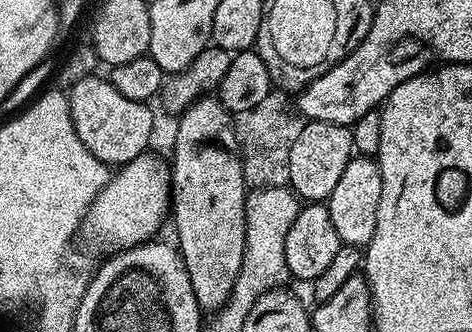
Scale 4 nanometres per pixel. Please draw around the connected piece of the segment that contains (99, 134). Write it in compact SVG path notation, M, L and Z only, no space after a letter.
M98 74L81 78L68 89L70 98L70 117L76 134L86 149L101 164L121 166L132 162L132 158L141 156L151 147L150 139L154 136L154 116L150 113L151 105L141 100L129 100L110 84L109 79L102 80Z

